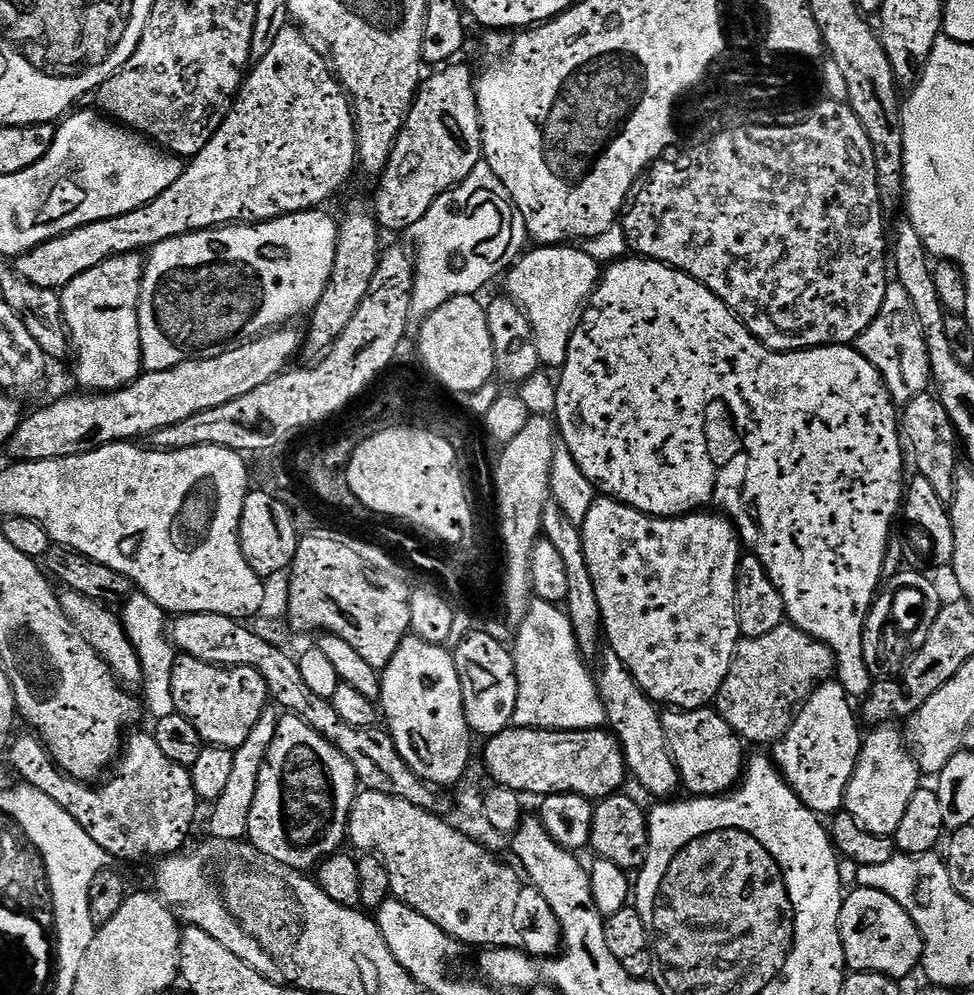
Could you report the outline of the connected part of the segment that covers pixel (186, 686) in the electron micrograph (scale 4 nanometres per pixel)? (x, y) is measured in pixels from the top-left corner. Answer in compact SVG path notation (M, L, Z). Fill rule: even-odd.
M181 655L177 659L170 690L174 694L176 713L194 722L194 730L198 730L205 745L218 748L240 748L270 704L268 683L258 670L223 668L193 656Z

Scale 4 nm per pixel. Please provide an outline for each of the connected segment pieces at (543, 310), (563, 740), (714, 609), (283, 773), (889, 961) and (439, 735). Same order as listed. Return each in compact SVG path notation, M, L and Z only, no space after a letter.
M536 246L525 251L508 269L507 295L530 318L538 346L538 358L545 369L559 370L568 361L568 347L584 309L600 282L602 265L580 246Z
M509 726L487 737L484 744L484 768L501 788L543 798L554 794L578 794L599 802L621 791L629 779L624 750L611 731L591 728L581 732L555 732L549 728Z
M598 498L590 508L590 514L584 519L580 533L586 550L586 566L590 566L590 578L594 578L594 594L598 594L600 607L600 622L603 635L606 637L607 647L622 662L626 662L626 670L634 674L638 686L649 698L655 700L657 705L667 706L672 710L687 710L689 708L707 708L715 701L718 690L726 678L732 665L736 648L741 642L740 627L738 626L738 610L736 609L736 575L738 562L742 555L740 536L731 520L723 514L711 514L701 510L690 516L648 516L645 512L634 510L628 504L621 504L611 498Z
M291 714L281 715L280 721L276 723L274 742L270 742L270 750L258 778L247 839L262 854L274 858L274 862L282 862L298 872L307 873L308 868L315 869L329 856L335 856L345 847L348 840L348 819L357 795L358 781L351 762L306 721Z
M859 886L853 887L852 893L844 896L844 904L840 907L840 937L844 947L844 962L852 972L877 972L883 976L901 978L919 969L924 955L924 940L920 936L918 926L910 918L890 894L882 890L870 890Z
M411 634L405 636L398 650L394 650L394 658L390 658L390 662L382 669L378 704L382 709L383 719L384 716L388 719L386 728L391 732L392 741L398 746L400 756L406 762L406 766L414 770L419 780L437 789L446 790L442 788L448 788L463 778L464 771L472 760L474 736L468 731L456 657L445 645L432 644L429 640Z

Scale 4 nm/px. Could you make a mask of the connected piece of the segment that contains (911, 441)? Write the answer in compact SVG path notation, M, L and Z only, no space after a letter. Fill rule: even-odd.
M935 391L923 392L915 396L909 404L903 405L898 423L902 429L903 443L907 445L910 452L912 447L912 452L916 455L915 471L922 478L926 478L930 486L934 486L938 498L942 498L944 504L951 505L958 467L958 461L956 461L958 437L956 428L950 422L950 414L946 414L946 406L942 406Z

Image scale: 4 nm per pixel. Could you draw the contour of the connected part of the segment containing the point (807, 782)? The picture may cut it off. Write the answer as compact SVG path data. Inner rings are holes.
M838 682L818 684L800 707L790 730L774 745L776 767L811 812L835 814L844 808L844 795L862 745L861 721L851 703L847 690Z

